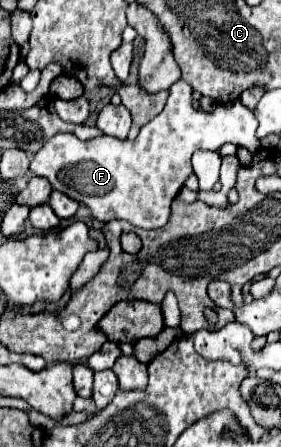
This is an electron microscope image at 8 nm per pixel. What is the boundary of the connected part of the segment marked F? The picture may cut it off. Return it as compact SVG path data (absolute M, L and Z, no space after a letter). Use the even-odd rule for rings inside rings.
M185 80L175 82L169 88L169 98L161 114L157 114L151 122L147 122L135 140L117 140L113 136L97 136L91 140L79 140L77 136L53 136L43 144L43 148L33 156L29 164L29 172L33 176L45 178L53 190L63 192L65 196L85 204L93 218L99 222L111 220L127 220L129 224L145 230L157 230L167 224L171 216L171 202L177 192L183 188L187 176L193 174L191 156L195 150L217 150L225 142L247 148L251 154L259 150L259 140L255 138L257 120L253 112L243 106L241 100L231 100L231 104L221 104L215 112L201 112L191 106L191 86Z

